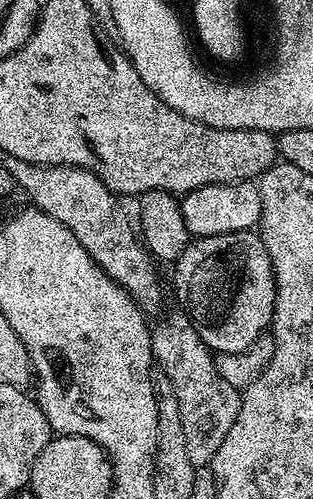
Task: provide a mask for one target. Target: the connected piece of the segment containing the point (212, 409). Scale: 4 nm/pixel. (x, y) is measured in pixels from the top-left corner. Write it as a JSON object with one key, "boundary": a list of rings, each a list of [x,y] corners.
{"boundary":[[[184,343],[184,353],[180,355],[178,363],[159,363],[158,367],[170,381],[170,385],[174,389],[174,397],[178,401],[178,413],[182,417],[182,429],[186,433],[186,454],[190,456],[193,467],[203,469],[211,464],[222,441],[226,441],[226,433],[230,433],[230,425],[234,425],[240,412],[242,395],[239,390],[235,391],[232,388],[231,381],[224,379],[223,373],[216,368],[215,361],[217,362],[217,360],[214,358],[213,352],[200,351],[200,347],[196,347],[194,343],[190,343],[190,345],[192,347],[186,347],[186,343]]]}

